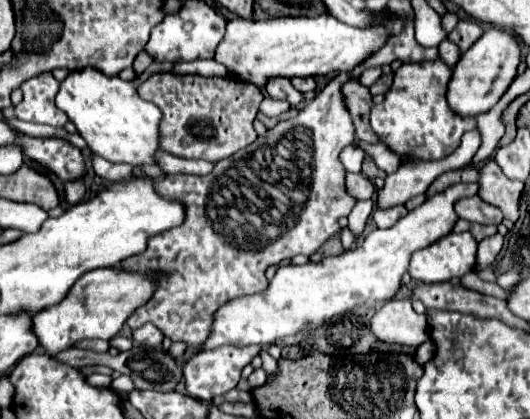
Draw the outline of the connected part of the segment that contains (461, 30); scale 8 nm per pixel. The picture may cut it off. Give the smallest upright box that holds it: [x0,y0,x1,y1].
[448,20,484,54]

